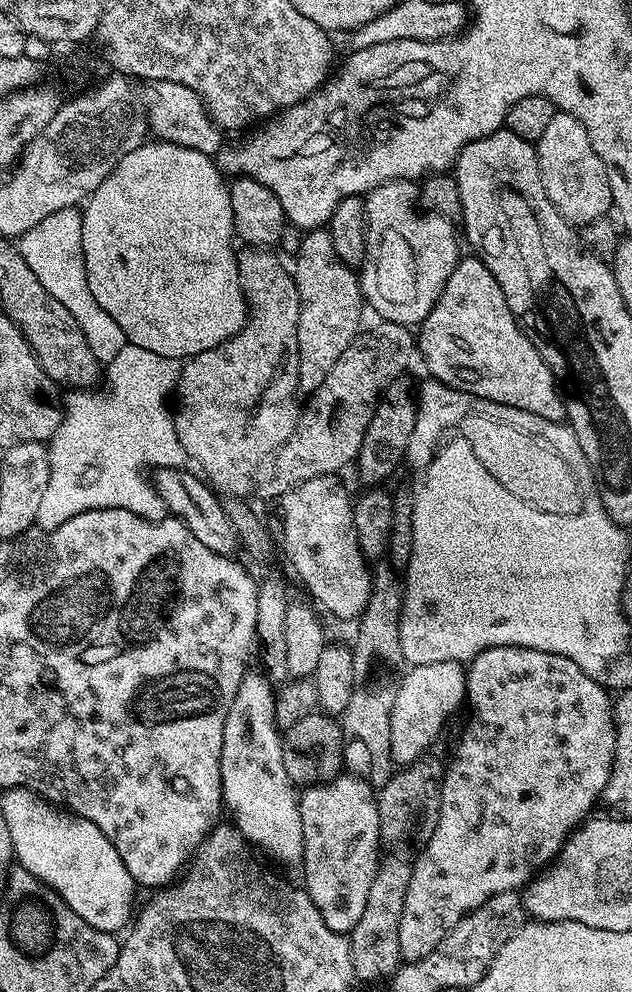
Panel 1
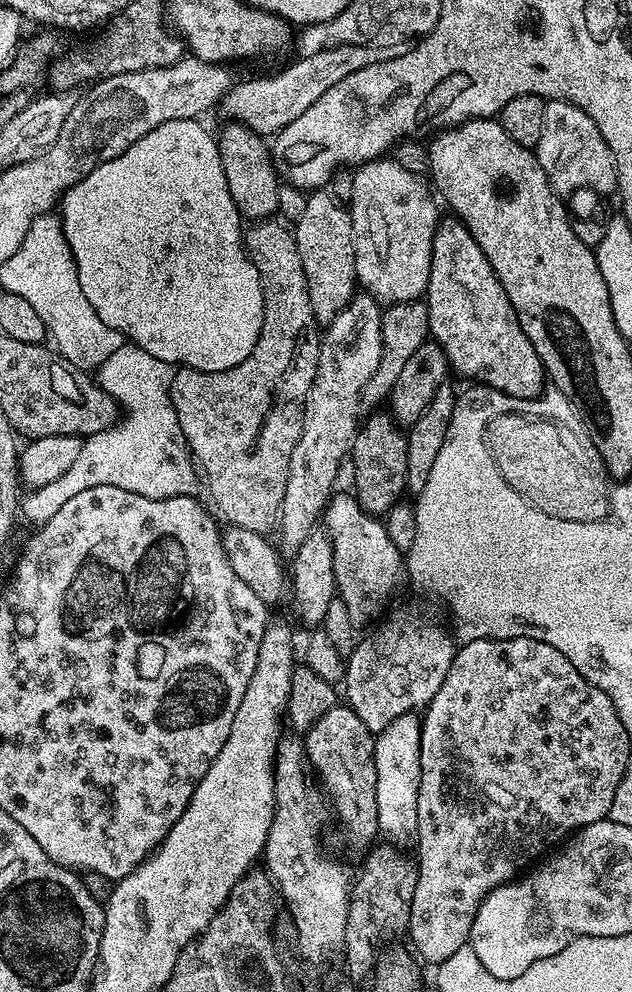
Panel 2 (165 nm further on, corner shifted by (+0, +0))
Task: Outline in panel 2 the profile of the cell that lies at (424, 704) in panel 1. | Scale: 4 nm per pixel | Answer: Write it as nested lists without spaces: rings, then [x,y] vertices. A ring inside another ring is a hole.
[[[416,712],[394,718],[376,736],[374,770],[378,774],[378,829],[389,841],[412,840],[418,826],[418,786],[420,785],[420,722]]]

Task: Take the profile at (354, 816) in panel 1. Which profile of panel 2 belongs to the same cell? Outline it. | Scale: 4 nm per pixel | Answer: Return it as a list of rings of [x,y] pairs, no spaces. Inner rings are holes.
[[[337,702],[303,733],[302,739],[309,765],[326,793],[327,803],[344,823],[345,838],[354,847],[367,849],[378,836],[378,774],[374,770],[376,736],[347,703]]]

